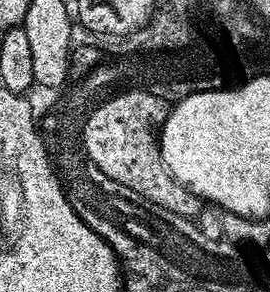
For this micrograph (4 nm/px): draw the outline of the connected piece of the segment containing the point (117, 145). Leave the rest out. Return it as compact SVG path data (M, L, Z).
M128 94L125 98L119 98L116 102L109 103L103 110L95 111L92 119L87 120L84 126L85 152L93 155L99 164L100 172L113 182L117 182L123 189L130 189L131 192L138 194L141 200L157 206L162 206L166 210L164 213L178 214L181 218L196 219L203 207L203 199L195 192L191 192L179 180L173 178L173 173L169 170L163 170L157 152L161 148L161 138L156 134L157 125L162 129L165 127L165 121L169 119L171 102L168 97L157 101L157 98L150 97L147 94Z

